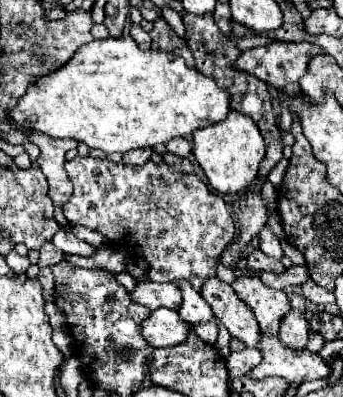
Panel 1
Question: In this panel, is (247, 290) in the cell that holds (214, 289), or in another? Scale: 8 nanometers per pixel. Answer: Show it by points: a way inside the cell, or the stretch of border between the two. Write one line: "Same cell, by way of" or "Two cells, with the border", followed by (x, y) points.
Two cells, with the border (231, 285), (236, 295), (254, 313), (261, 332)

